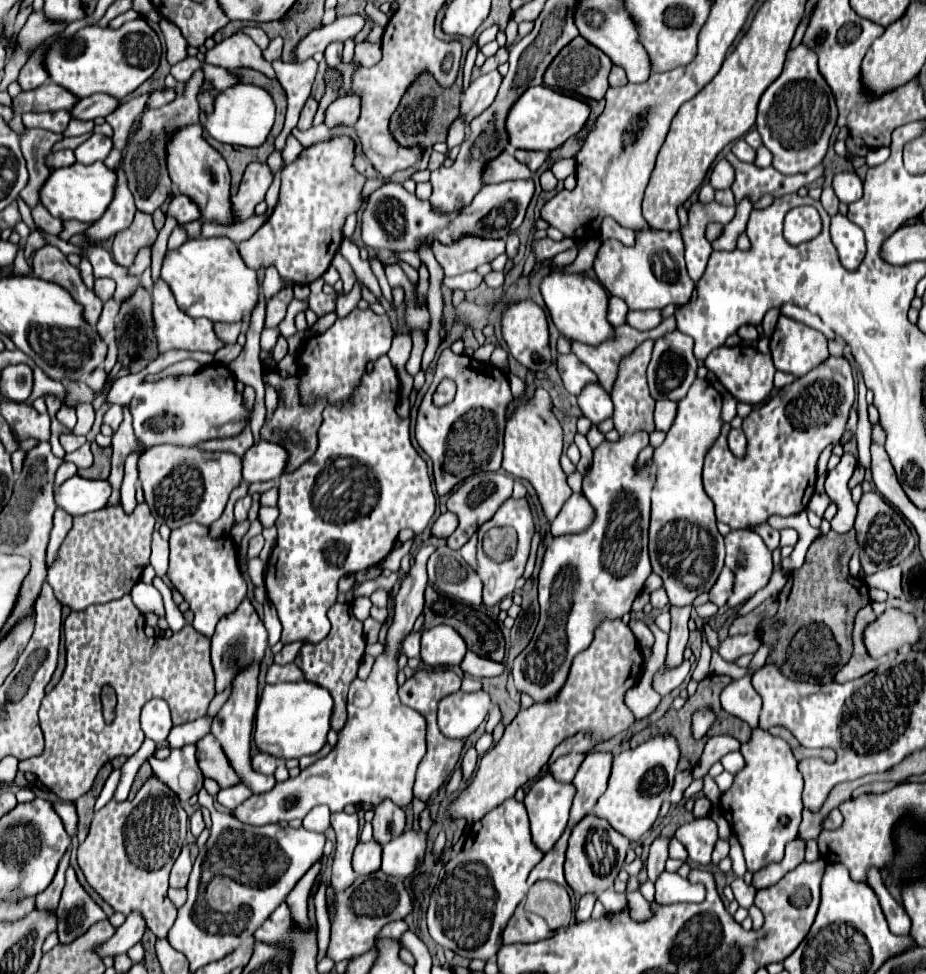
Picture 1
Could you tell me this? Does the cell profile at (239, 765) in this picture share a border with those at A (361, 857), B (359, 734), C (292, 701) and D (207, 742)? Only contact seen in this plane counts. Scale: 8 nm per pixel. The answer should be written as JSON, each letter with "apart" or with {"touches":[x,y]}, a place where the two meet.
{"A":"apart","B":{"touches":[266,791]},"C":{"touches":[254,720]},"D":{"touches":[226,757]}}

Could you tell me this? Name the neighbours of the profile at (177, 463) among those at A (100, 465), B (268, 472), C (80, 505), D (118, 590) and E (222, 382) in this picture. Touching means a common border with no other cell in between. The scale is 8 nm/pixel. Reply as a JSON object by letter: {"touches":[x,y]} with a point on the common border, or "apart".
{"A":"apart","B":{"touches":[241,468]},"C":"apart","D":{"touches":[150,510]},"E":{"touches":[158,445]}}

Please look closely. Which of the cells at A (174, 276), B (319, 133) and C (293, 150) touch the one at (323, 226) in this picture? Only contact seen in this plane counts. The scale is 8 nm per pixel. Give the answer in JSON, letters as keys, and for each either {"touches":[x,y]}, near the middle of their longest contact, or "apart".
{"A":{"touches":[244,261]},"B":{"touches":[318,141]},"C":{"touches":[294,159]}}

